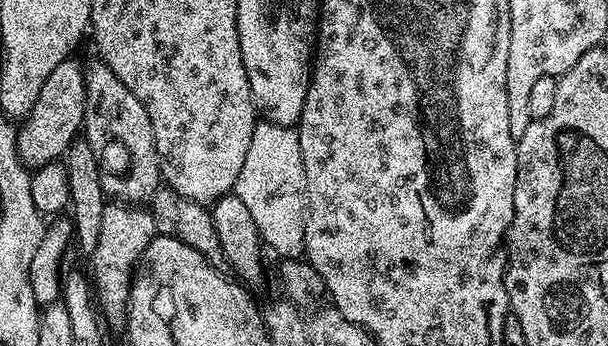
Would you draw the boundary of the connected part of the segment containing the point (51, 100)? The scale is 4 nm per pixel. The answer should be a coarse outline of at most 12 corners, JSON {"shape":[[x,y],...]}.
{"shape":[[58,63],[16,134],[35,167],[81,136],[85,66]]}

